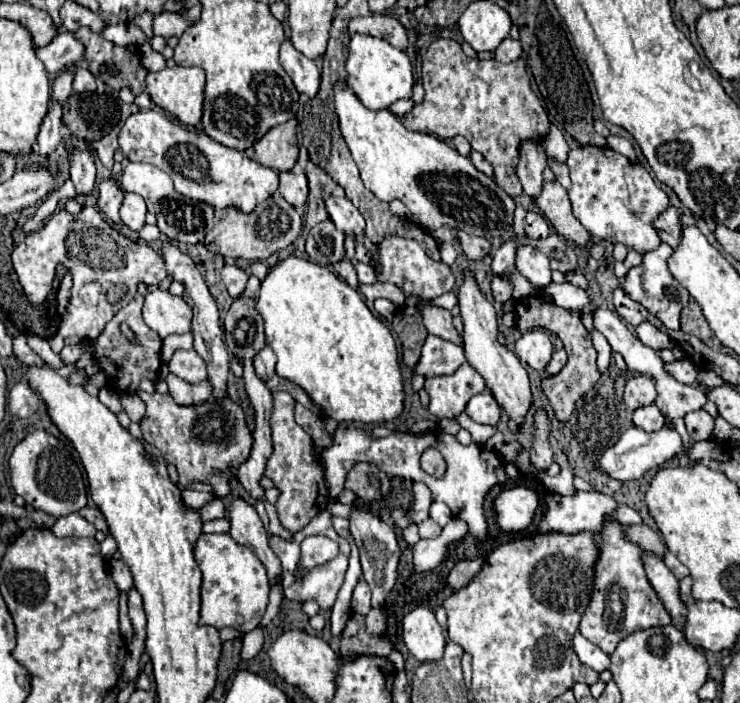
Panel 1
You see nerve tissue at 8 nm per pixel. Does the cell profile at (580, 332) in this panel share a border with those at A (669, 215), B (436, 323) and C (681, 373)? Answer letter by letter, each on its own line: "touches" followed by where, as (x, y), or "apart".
A: apart
B: apart
C: apart

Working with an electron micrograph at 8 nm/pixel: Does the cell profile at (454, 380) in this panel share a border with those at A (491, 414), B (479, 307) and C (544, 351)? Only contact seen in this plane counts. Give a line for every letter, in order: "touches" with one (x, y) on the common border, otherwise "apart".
A: touches (472, 396)
B: touches (478, 373)
C: apart

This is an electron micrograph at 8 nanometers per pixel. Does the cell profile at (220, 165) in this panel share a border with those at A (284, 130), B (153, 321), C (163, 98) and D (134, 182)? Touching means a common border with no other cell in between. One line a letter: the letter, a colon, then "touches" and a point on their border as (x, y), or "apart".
A: touches (259, 163)
B: apart
C: touches (172, 116)
D: touches (173, 182)

